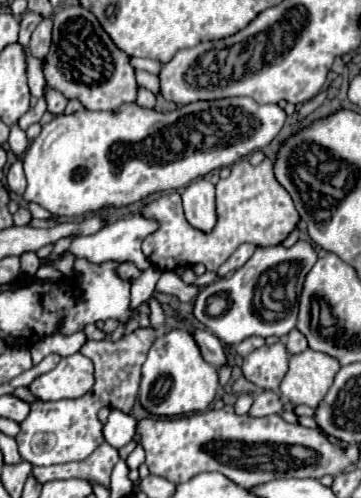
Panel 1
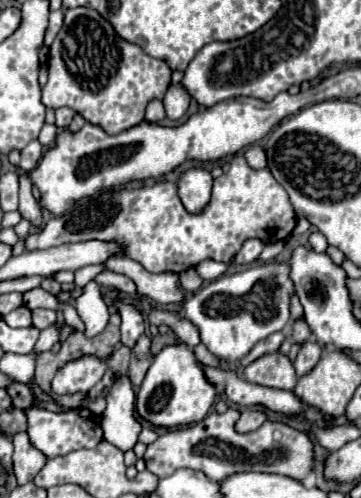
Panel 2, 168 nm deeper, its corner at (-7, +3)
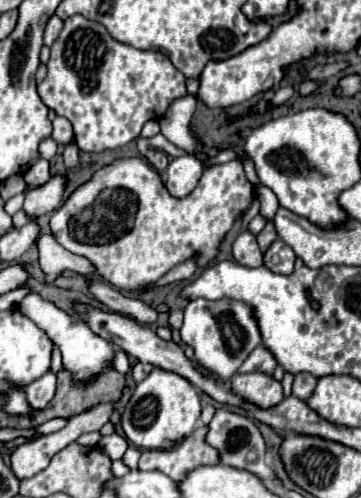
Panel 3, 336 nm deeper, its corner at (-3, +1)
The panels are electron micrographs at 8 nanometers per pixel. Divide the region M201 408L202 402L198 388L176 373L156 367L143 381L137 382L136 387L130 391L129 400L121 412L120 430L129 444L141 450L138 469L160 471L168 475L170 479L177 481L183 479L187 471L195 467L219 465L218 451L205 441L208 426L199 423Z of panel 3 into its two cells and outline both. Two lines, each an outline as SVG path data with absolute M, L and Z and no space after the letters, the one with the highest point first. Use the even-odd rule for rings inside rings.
M156 367L130 391L129 400L121 412L120 430L127 442L140 450L170 449L194 432L201 408L199 390L195 385L176 373Z
M198 423L188 437L165 450L141 450L138 463L140 471L160 471L170 479L184 478L187 471L195 467L219 465L218 451L205 441L208 426Z

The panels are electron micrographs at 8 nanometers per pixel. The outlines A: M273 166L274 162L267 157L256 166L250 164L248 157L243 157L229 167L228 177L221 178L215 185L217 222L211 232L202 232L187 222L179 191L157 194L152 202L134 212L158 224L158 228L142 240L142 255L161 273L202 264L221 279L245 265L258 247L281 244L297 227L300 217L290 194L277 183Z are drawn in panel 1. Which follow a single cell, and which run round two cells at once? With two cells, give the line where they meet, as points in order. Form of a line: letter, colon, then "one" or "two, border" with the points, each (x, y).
A: two, border (258, 246), (254, 243), (244, 242), (216, 271)

